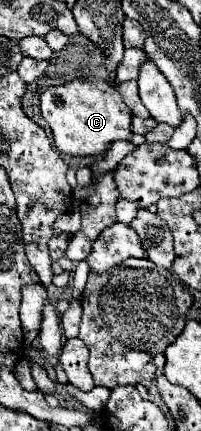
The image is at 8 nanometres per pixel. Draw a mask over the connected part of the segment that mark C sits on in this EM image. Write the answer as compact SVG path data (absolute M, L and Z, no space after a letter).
M71 80L63 86L51 86L41 94L41 116L53 132L59 152L69 156L91 156L107 150L111 142L131 138L131 112L121 100L117 88L107 80Z

